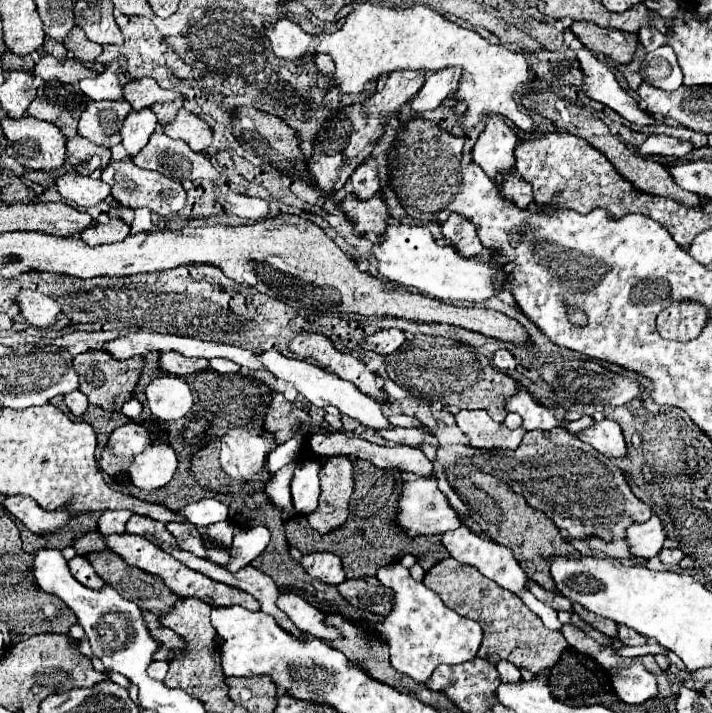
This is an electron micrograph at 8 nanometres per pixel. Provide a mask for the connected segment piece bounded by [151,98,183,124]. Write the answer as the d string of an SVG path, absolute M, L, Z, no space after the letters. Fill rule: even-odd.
M177 98L173 102L163 102L163 104L157 104L157 106L151 106L151 110L159 118L159 124L169 124L175 118L175 114L181 106L183 106L183 98Z

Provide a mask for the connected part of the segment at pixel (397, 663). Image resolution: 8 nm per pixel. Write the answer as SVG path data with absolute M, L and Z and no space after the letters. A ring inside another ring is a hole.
M401 564L381 568L377 578L393 590L391 614L377 630L383 640L389 642L390 662L395 670L411 676L413 680L427 680L439 664L461 664L475 658L479 640L483 638L483 630L475 620L463 618L455 610L447 608L433 590L415 582L409 576L409 570Z

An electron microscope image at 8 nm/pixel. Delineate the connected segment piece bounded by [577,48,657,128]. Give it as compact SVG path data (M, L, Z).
M581 48L577 52L577 60L581 64L581 74L583 74L583 94L587 94L589 98L609 106L611 110L615 110L619 116L623 116L625 120L633 122L635 126L643 128L643 126L651 126L657 124L649 112L641 110L639 102L633 100L615 80L615 76L611 74L611 70L599 62L591 50Z

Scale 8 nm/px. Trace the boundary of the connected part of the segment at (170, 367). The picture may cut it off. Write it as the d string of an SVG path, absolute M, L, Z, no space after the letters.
M163 352L159 356L159 368L167 374L177 374L177 376L185 376L185 374L193 374L193 372L201 372L207 370L207 360L203 358L185 358L177 352Z

